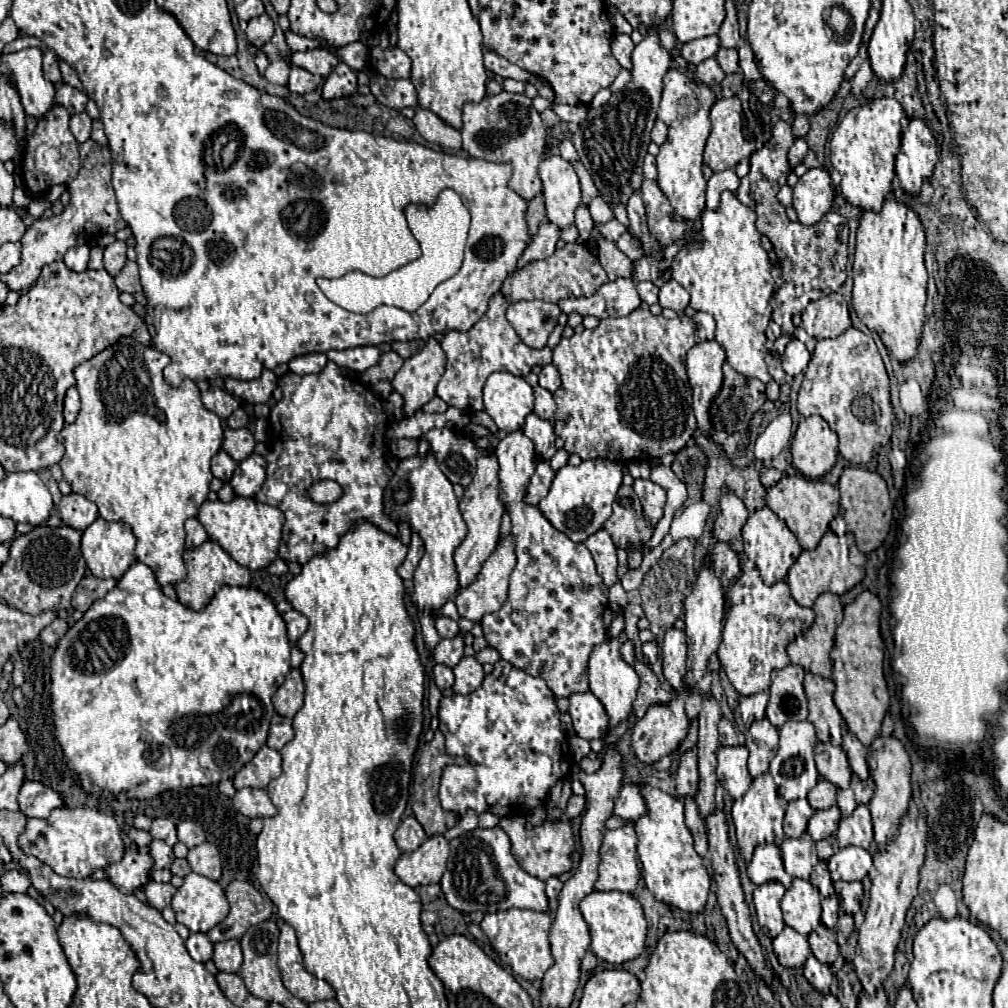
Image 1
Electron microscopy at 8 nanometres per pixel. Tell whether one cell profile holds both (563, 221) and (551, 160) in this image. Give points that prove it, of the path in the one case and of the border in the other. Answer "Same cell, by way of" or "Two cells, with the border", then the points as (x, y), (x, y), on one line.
Same cell, by way of (567, 219)

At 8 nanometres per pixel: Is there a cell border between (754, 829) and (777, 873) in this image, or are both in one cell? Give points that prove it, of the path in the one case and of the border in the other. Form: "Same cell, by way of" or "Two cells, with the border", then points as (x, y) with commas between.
Two cells, with the border (748, 864), (751, 862), (751, 859), (753, 858), (753, 853), (755, 852), (755, 849), (760, 844), (764, 844), (764, 842), (769, 842), (780, 846)

